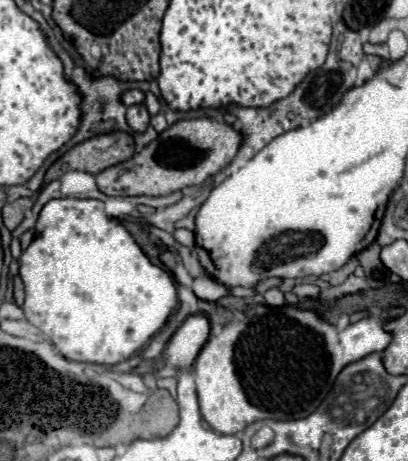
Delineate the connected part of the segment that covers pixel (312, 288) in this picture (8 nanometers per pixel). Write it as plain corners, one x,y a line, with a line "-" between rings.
298,283
298,285
294,285
294,295
298,295
300,299
302,297
318,297
318,293
320,293
320,289
316,287
316,285
310,285
310,283

